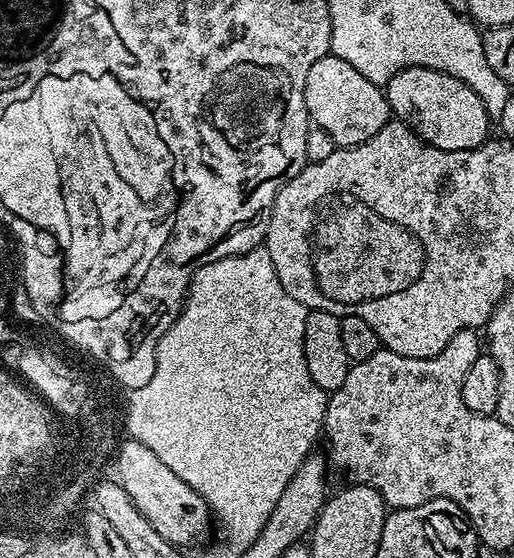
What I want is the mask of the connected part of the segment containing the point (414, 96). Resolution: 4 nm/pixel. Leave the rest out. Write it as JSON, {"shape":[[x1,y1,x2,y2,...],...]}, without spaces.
{"shape":[[408,67,395,73,395,77,391,77,391,81,384,84,383,90,389,102,390,112,401,122,406,123,419,138,439,149,448,151,475,149,490,138,491,116,487,113,487,109,483,109,483,101,479,97,479,93,475,93,475,89,463,85,463,81,459,81,447,73,426,67]]}

